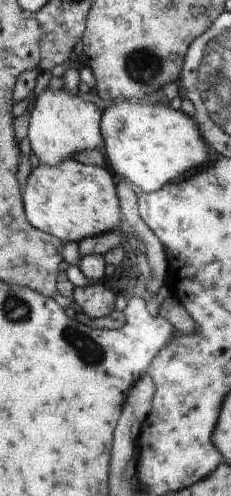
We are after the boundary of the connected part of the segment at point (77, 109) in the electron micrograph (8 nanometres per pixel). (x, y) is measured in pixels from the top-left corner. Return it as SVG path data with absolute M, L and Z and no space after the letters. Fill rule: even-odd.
M44 89L36 97L26 138L28 151L34 152L40 163L55 165L71 158L71 154L102 149L103 138L100 130L102 108L97 103L89 103L68 89Z

